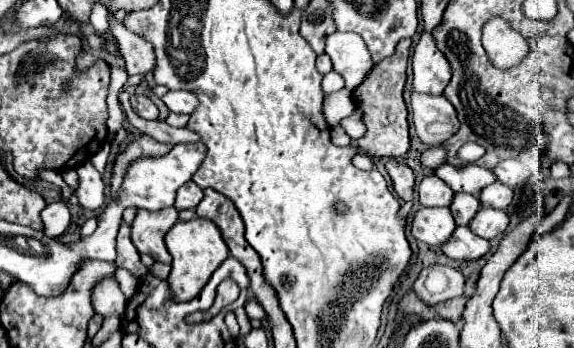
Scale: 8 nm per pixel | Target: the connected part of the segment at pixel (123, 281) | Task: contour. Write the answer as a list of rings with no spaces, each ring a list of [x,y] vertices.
[[[117,267],[114,278],[119,283],[120,289],[127,299],[130,299],[135,291],[137,291],[138,281],[129,271]]]

